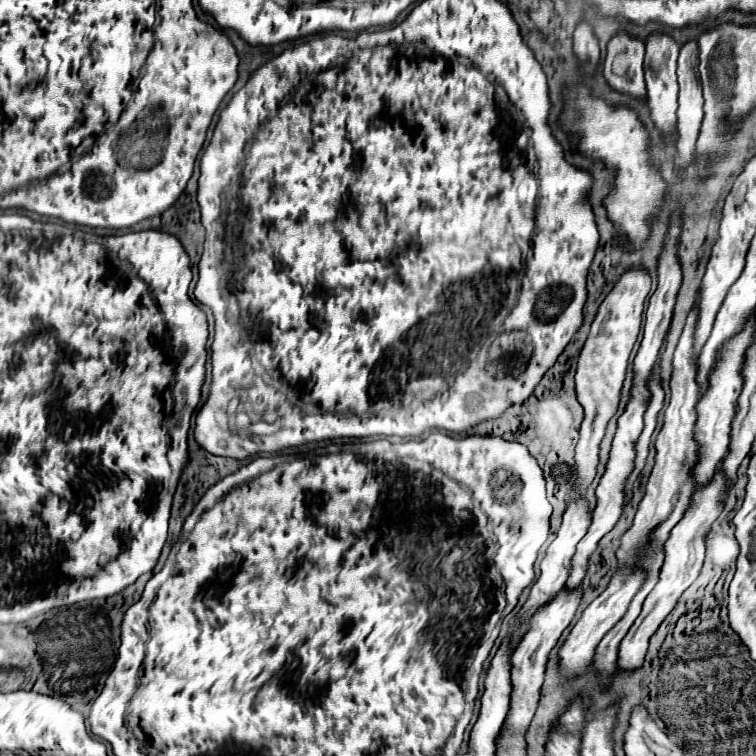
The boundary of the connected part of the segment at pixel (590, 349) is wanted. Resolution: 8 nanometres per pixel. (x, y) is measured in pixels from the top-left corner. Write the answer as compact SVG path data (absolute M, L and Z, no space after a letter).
M627 269L615 283L615 287L609 291L609 295L603 299L603 303L597 309L597 315L591 323L591 333L583 345L583 351L577 361L577 401L581 403L585 417L579 427L579 441L575 447L575 471L577 479L575 485L583 485L585 489L591 485L597 473L597 461L599 461L599 443L605 435L605 427L609 419L615 415L619 405L619 393L625 379L627 359L631 355L631 349L637 341L639 329L641 329L641 313L645 299L651 291L651 277L645 269Z

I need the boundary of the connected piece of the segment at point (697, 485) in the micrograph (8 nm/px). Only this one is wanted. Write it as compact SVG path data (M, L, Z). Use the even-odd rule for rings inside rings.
M751 317L749 323L745 325L745 329L737 337L727 341L727 345L721 349L723 353L719 353L719 361L709 379L711 387L709 387L707 395L703 397L703 401L699 401L699 405L697 405L699 421L695 423L695 441L699 441L699 465L695 465L695 473L691 473L693 493L703 489L703 485L707 485L707 481L711 481L711 477L715 475L715 469L719 467L723 455L727 453L731 417L735 415L735 401L737 401L737 397L741 393L741 385L743 385L743 379L739 377L739 369L741 369L739 365L743 363L745 351L751 345L753 327L755 327L755 319Z

